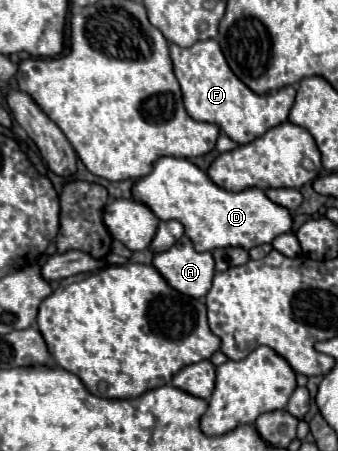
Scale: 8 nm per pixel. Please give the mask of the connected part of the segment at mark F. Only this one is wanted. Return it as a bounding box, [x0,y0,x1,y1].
[170,40,296,144]

